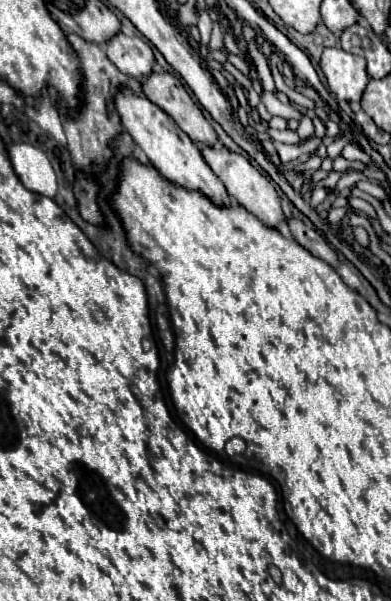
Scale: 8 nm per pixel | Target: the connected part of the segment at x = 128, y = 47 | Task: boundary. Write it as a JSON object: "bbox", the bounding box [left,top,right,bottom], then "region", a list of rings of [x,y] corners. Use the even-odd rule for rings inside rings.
{"bbox":[107,32,153,80],"region":[[[119,32],[113,40],[107,42],[107,58],[123,72],[133,78],[145,80],[153,72],[153,50],[151,46],[137,38],[137,36],[125,36]]]}

